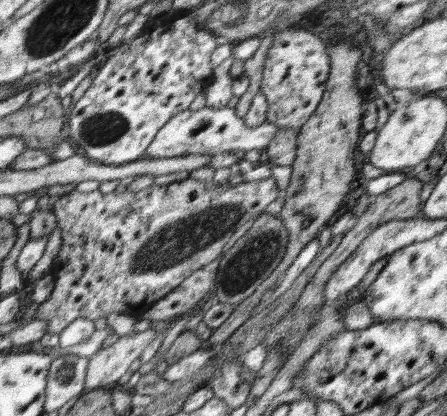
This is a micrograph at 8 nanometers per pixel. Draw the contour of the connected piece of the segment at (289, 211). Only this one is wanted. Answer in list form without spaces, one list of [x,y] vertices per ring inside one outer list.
[[[337,41],[331,53],[331,78],[327,82],[327,92],[320,100],[318,110],[298,130],[296,156],[292,164],[286,196],[282,200],[284,206],[278,216],[284,227],[288,229],[289,242],[283,260],[272,274],[246,299],[239,303],[231,312],[230,317],[214,329],[209,340],[202,347],[212,347],[224,343],[232,333],[244,324],[252,312],[252,308],[264,298],[264,295],[275,287],[278,278],[282,278],[298,259],[300,252],[311,240],[314,240],[322,226],[326,226],[332,216],[340,210],[354,182],[354,148],[360,140],[360,120],[362,120],[362,100],[354,84],[354,68],[360,62],[360,50]]]

